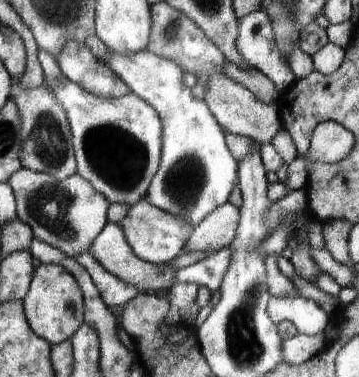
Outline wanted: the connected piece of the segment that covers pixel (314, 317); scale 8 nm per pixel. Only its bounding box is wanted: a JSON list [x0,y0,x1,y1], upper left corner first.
[267,296,330,336]

